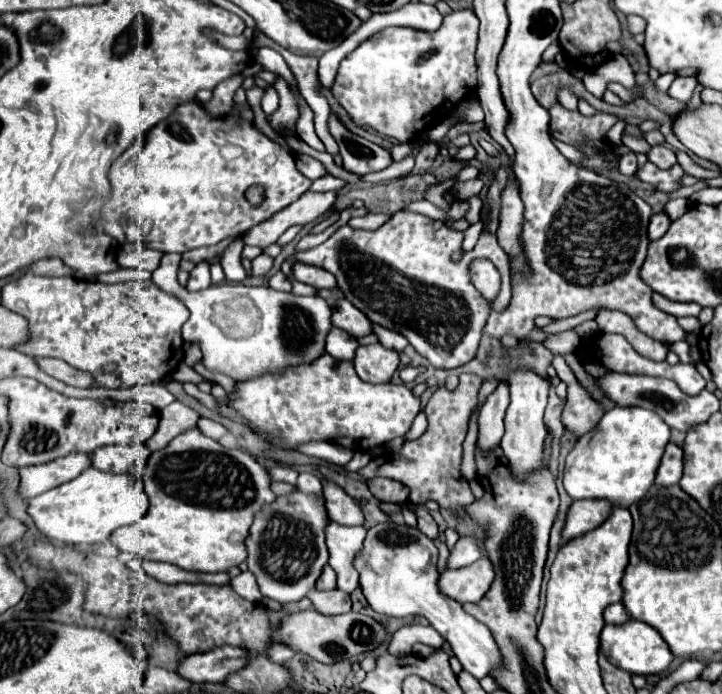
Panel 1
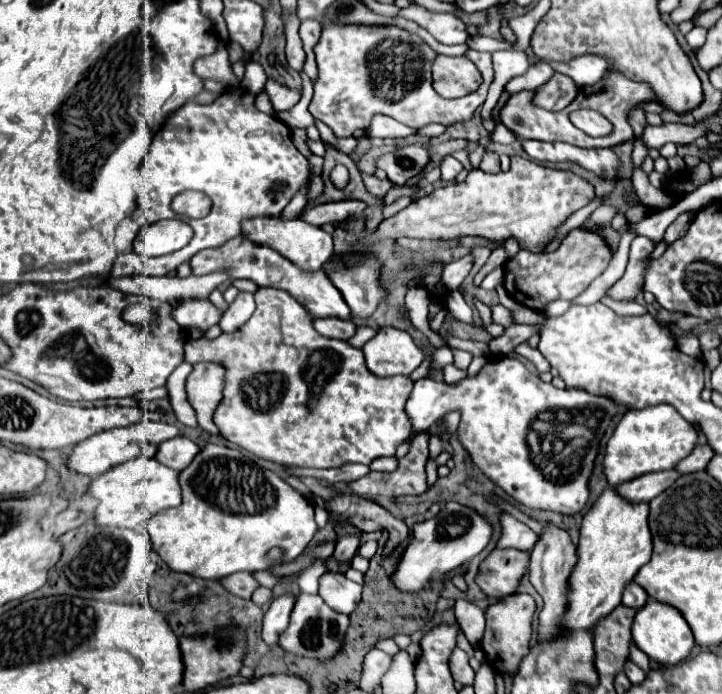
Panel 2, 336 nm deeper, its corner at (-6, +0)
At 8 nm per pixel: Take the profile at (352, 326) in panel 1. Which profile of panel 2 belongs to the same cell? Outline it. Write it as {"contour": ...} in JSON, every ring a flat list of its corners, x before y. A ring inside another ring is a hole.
{"contour":[[236,236,218,248,200,250,198,254,192,256,190,268,192,268,194,276,204,276,210,272,226,272,226,274,230,274,232,280,246,278,246,280,256,282,258,286,270,286,270,288,274,286,278,290,286,290,314,318,328,318,328,316,350,318,348,304,344,304,344,298,340,296,340,292,336,292,334,284,326,278,326,274,322,270,306,272,306,270,298,268,296,264,292,264,290,260,286,260,284,256,280,256,276,250,272,250,268,246,258,246,258,244,250,242,246,236]]}

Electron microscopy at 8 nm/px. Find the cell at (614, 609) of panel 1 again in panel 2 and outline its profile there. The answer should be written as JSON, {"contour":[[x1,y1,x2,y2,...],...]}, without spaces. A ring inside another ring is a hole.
{"contour":[[634,580,626,584,624,588,624,596,622,596,622,604,630,606,630,608,642,608,648,602,648,594,642,586,638,586]]}

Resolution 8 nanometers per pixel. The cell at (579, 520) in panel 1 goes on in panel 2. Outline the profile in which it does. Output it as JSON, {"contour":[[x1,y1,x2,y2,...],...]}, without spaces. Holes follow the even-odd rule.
{"contour":[[664,470,664,472,652,472,638,476,632,482,624,482,618,486,618,492,630,500,630,502,650,502,664,490,668,490,676,480,680,478,680,472,676,470]]}

